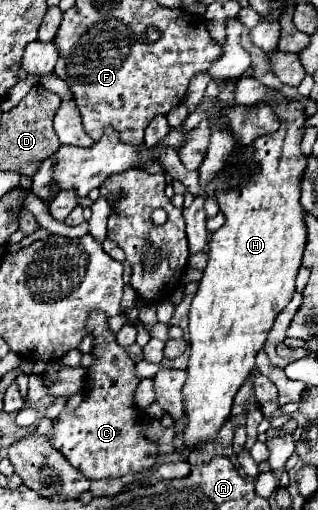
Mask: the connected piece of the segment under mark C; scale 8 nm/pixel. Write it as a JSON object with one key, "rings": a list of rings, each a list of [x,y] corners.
{"rings":[[[93,313],[87,321],[87,333],[95,337],[95,365],[87,373],[85,401],[75,411],[63,411],[49,439],[55,449],[59,449],[73,467],[77,467],[89,479],[123,477],[127,473],[139,473],[149,469],[157,457],[157,445],[147,441],[139,425],[139,413],[133,407],[133,393],[139,383],[135,375],[135,363],[117,345],[115,335],[107,331],[107,317],[103,313]]]}

